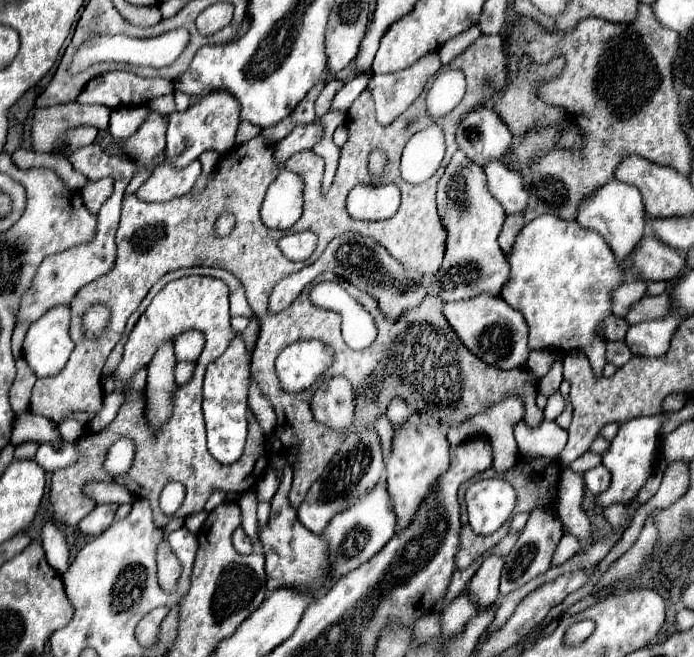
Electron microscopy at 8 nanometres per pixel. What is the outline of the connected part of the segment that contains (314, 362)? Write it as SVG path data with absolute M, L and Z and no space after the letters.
M297 341L279 353L277 371L281 373L281 387L293 395L303 393L327 373L331 363L333 349L323 341Z

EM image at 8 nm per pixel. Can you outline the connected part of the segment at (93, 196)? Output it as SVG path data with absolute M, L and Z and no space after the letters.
M99 179L99 181L87 181L81 189L85 205L91 213L97 213L107 197L113 193L113 179Z

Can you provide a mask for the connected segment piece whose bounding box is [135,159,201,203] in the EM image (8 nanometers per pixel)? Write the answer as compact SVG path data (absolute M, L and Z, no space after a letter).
M199 159L191 163L187 169L175 169L169 161L159 165L153 175L137 189L137 197L141 201L171 201L175 197L181 197L189 193L201 175L201 163Z

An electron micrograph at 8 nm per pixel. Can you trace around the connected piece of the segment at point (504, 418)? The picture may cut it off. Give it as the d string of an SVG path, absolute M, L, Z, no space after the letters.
M511 395L499 403L495 403L491 409L485 409L483 413L467 419L463 425L459 427L449 427L449 433L447 433L447 439L449 439L449 447L451 451L455 447L459 447L463 441L471 439L471 437L485 437L489 443L491 443L491 449L493 449L493 467L503 473L507 469L511 469L517 459L519 459L519 447L517 447L517 441L513 437L513 427L523 419L523 399L517 397L517 395Z

